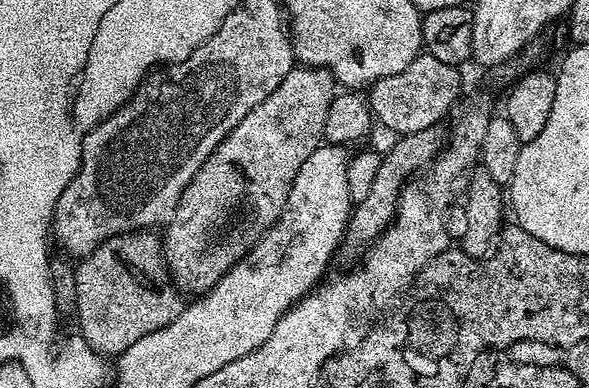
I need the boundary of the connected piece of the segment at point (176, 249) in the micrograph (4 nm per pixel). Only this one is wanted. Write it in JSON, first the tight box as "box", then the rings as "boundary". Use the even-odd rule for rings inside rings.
{"box":[162,66,337,297],"boundary":[[[293,66],[292,71],[282,77],[278,89],[274,89],[266,101],[254,105],[254,109],[250,109],[250,113],[246,113],[216,146],[214,153],[210,153],[202,169],[194,173],[178,201],[174,217],[166,224],[168,232],[162,235],[164,264],[181,292],[189,291],[189,296],[199,297],[209,291],[276,224],[286,205],[286,197],[290,197],[294,177],[298,177],[298,169],[302,169],[302,161],[322,146],[326,113],[337,94],[337,81],[325,67]]]}

